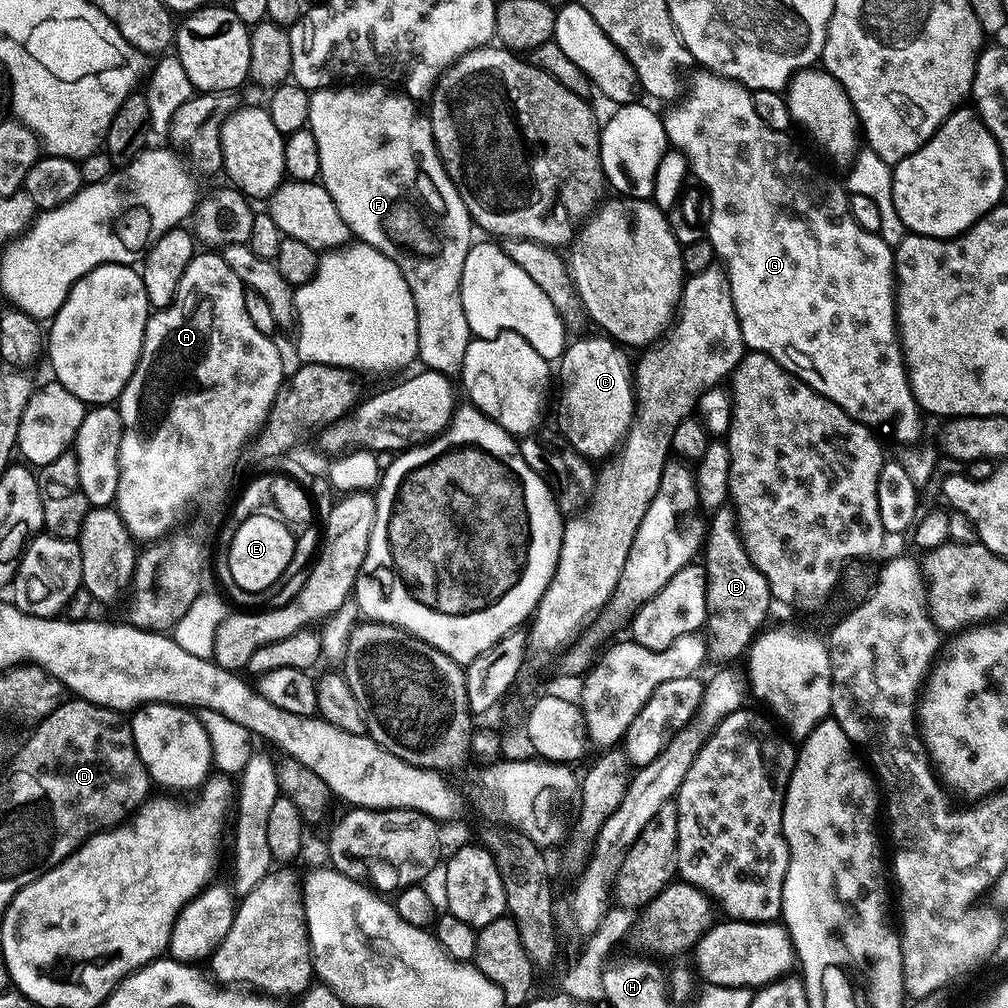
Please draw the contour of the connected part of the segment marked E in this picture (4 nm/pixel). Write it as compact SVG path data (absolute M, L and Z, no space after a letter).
M251 516L246 522L236 524L232 545L228 548L228 572L244 592L264 592L284 576L296 552L293 529L287 528L274 516Z

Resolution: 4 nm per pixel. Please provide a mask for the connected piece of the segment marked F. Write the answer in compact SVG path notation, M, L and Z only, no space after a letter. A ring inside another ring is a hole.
M333 86L315 89L310 95L308 127L318 142L319 183L334 198L338 214L348 223L349 233L361 245L377 248L402 270L412 291L418 318L419 363L425 369L449 378L461 371L470 339L466 310L462 310L460 279L466 254L474 243L474 221L466 210L454 182L444 169L436 149L432 123L418 109L417 101L407 94L388 96L384 86Z

